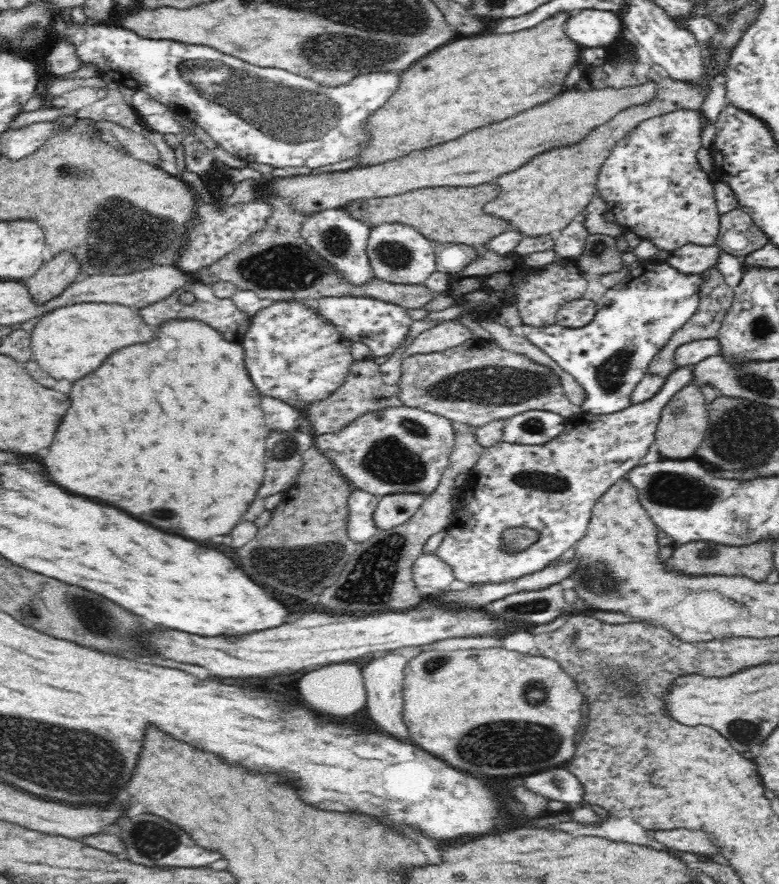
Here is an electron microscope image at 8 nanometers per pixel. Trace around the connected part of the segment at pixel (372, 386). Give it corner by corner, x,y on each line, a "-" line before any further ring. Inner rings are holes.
368,359
356,361
344,384
335,393
332,393
327,399
315,402
307,410
306,415
311,430
314,435
340,430
340,426
344,426
346,422
352,422
356,415
364,414
368,410
380,410
380,408
386,408
396,402
397,391
396,385
390,387
384,384
379,365
374,361

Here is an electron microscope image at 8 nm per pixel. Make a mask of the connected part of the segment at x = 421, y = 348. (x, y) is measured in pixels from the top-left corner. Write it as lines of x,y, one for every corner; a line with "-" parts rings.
446,320
418,334
404,350
403,358
412,354
428,354
458,346
474,339
474,334
459,320

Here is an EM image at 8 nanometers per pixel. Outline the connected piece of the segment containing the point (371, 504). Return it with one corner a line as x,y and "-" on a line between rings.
353,489
349,496
348,536
356,543
364,542
376,534
378,528
373,512
379,497
369,492

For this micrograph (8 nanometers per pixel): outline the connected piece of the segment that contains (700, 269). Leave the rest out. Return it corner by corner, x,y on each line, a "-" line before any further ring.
685,244
670,252
666,264
678,270
680,274
702,274
708,268
717,267
723,252
717,245
703,247
697,244

